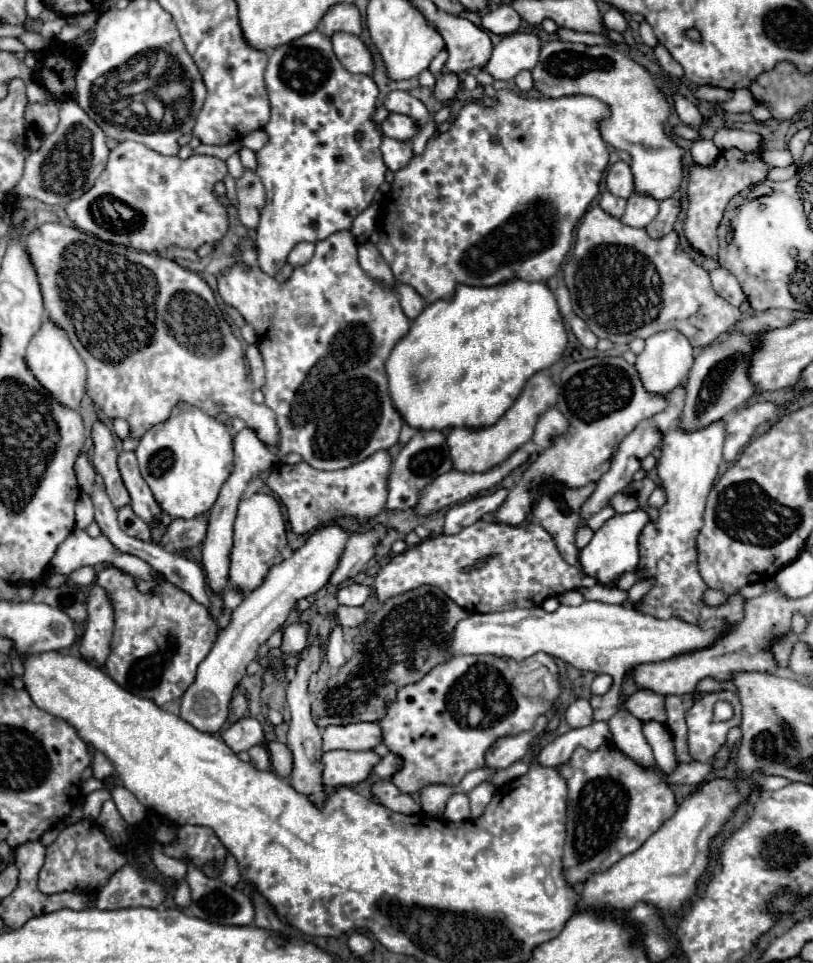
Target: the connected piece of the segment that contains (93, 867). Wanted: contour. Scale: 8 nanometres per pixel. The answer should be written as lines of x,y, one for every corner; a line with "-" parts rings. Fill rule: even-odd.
79,820
61,830
57,840
47,848
45,864
39,872
39,890
45,894
57,892
97,892
111,878
115,870
119,870
127,860
127,854
115,850
101,834
101,828
93,820
-
115,862
115,864
113,864

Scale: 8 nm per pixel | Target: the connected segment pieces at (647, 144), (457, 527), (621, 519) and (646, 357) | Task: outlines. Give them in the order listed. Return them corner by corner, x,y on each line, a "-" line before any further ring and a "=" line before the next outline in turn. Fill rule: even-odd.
551,40
543,44
539,62
531,74
535,88
545,98
583,94
605,102
609,106
609,116
599,122
599,132
607,144
631,154
635,194
649,194
655,200
673,196
683,178
683,150
677,148
665,134
663,124
669,116
669,102
653,76
641,64
609,46
585,46
=
499,488
499,490
493,490
489,494
475,496
469,502
451,506
449,512
445,514
443,532
445,534
457,534
457,532
461,532
465,526
471,526
473,522
481,520
485,514
495,512
497,506
503,504
505,496
507,496
507,490
505,488
=
641,508
627,512
627,514
615,514
613,518
609,518
599,530
595,530
591,542
579,554
583,572
589,576
595,576
599,580
599,584
613,584
619,578
619,574
633,572
639,562
637,538
647,522
649,522
649,516
=
663,330
663,332
657,332
653,338
645,340
645,348
637,356
635,366
641,374
643,386
649,392
665,394
665,392
673,390
681,380
687,378
693,362
695,362
695,358
693,358
693,348
691,348
689,340
679,330

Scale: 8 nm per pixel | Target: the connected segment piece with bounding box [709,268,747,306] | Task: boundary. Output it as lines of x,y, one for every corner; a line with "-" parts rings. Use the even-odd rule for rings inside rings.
717,268
713,270
711,274
711,284
713,284
713,290
725,298
729,304
733,306
741,306
747,298
745,298
745,292
741,290
737,278
733,278
733,274
729,274
725,268

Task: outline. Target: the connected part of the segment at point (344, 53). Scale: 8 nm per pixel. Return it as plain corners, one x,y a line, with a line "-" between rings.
337,32
333,38
333,50
339,58
339,62
349,70
351,74
369,74
373,70
373,60
365,44
359,36

